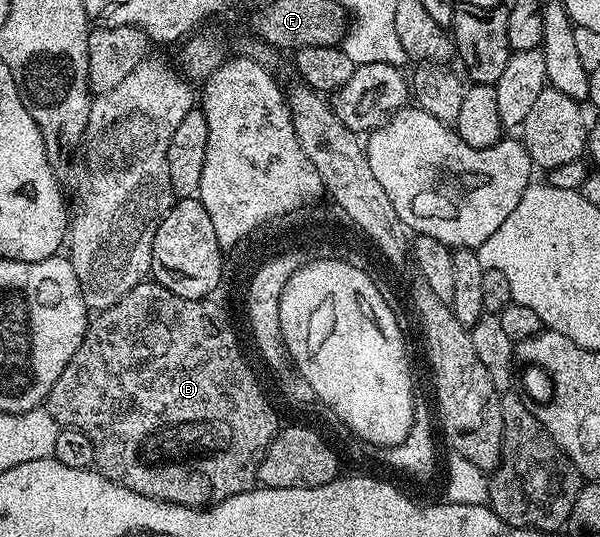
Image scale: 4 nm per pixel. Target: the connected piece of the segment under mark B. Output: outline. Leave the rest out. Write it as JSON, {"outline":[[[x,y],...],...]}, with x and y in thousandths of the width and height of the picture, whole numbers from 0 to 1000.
{"outline":[[[240,520],[233,531],[222,534],[188,572],[170,577],[165,590],[150,600],[135,631],[135,646],[122,654],[122,669],[108,676],[108,691],[95,704],[95,713],[82,728],[75,760],[82,773],[102,795],[142,803],[148,825],[155,825],[158,866],[163,879],[197,903],[215,907],[243,926],[263,933],[280,933],[297,940],[343,944],[363,940],[388,922],[402,922],[427,901],[425,879],[438,844],[468,797],[468,788],[452,777],[452,762],[445,762],[445,747],[432,739],[432,724],[425,724],[425,709],[412,702],[412,687],[405,687],[405,672],[398,672],[398,657],[392,657],[392,635],[385,635],[385,620],[378,620],[378,605],[372,605],[372,590],[365,590],[365,575],[352,575],[352,568],[328,568],[328,557],[308,557],[302,549],[288,549],[273,531],[257,520]]]}

